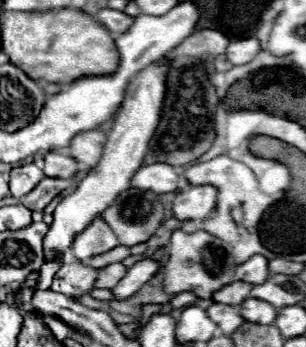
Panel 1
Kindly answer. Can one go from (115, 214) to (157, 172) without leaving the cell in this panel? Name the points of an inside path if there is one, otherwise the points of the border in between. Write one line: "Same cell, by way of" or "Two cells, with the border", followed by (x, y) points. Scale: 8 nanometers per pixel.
Two cells, with the border (131, 187), (135, 187), (141, 190), (153, 191), (154, 193), (157, 193), (161, 196)

